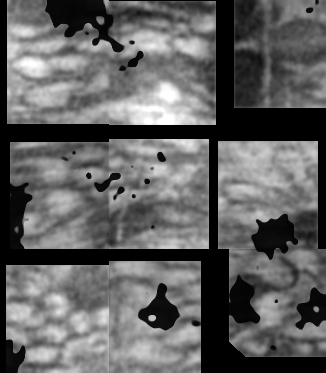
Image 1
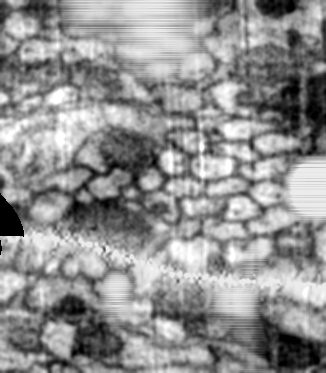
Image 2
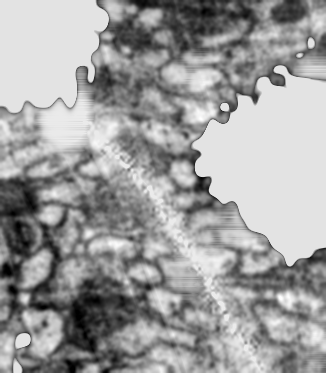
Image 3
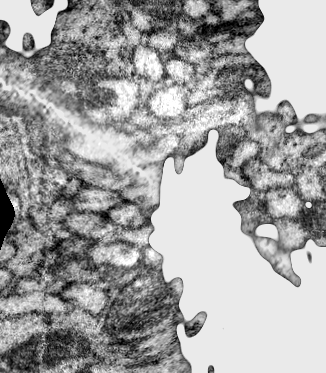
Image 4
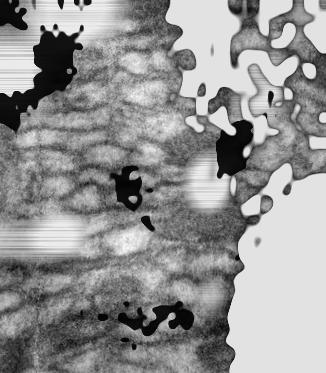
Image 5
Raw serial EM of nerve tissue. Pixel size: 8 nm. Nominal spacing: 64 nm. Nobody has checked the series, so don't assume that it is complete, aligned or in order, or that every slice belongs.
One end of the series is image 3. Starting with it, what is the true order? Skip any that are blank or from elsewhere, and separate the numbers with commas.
3, 5, 1, 2, 4

